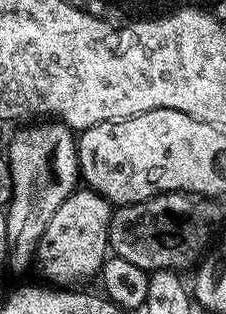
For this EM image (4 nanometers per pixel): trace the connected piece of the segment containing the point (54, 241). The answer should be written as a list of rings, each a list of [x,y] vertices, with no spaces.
[[[82,186],[60,206],[56,206],[56,214],[52,214],[52,222],[44,230],[44,234],[38,243],[36,253],[37,259],[42,259],[42,272],[47,276],[49,283],[54,286],[82,286],[85,280],[90,280],[99,275],[102,271],[102,261],[106,259],[110,252],[110,218],[112,215],[112,205],[110,201],[104,199],[100,194],[96,194],[92,189]]]

